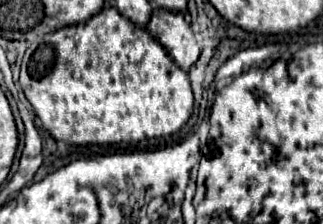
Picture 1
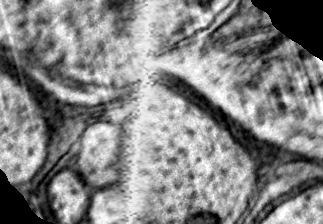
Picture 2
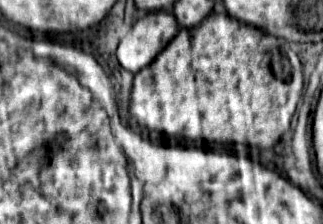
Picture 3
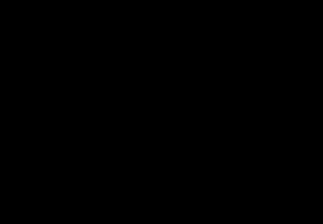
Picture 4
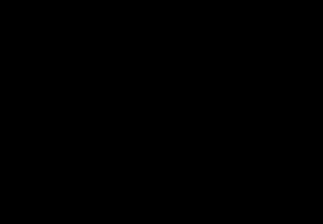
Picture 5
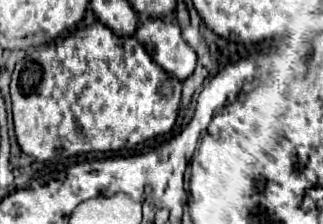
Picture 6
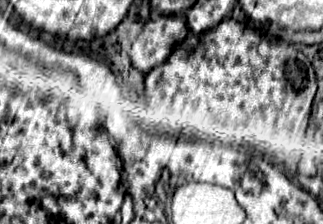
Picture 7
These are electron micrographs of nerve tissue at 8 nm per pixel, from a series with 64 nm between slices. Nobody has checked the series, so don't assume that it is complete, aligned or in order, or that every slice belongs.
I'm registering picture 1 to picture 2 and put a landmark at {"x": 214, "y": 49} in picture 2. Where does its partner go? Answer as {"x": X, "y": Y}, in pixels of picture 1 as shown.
{"x": 166, "y": 192}

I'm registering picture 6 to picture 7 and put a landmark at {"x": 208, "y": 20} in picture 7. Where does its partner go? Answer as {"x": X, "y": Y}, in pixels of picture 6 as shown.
{"x": 116, "y": 25}

